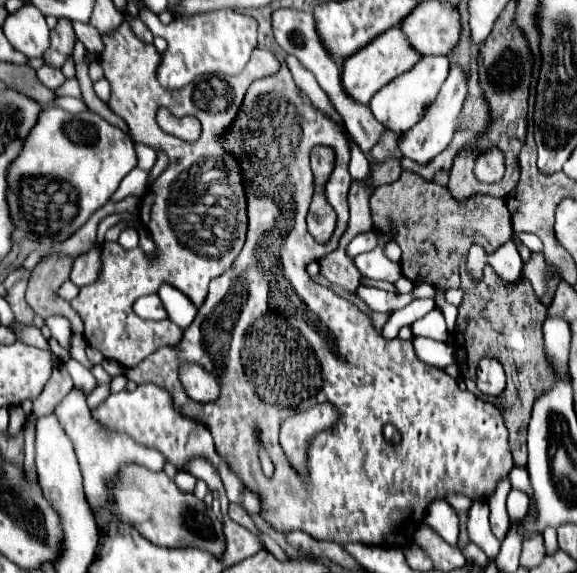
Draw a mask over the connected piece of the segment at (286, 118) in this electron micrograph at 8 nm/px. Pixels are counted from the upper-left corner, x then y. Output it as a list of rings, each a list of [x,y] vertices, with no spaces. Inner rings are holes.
[[[285,63],[275,75],[249,85],[235,121],[217,137],[217,141],[235,157],[243,173],[249,217],[247,241],[231,269],[211,281],[209,295],[199,307],[195,321],[183,331],[183,341],[179,341],[175,349],[157,349],[137,367],[127,369],[125,377],[137,385],[159,385],[171,395],[175,409],[185,417],[207,425],[217,453],[227,461],[229,469],[241,479],[241,483],[257,493],[261,501],[259,515],[277,531],[287,533],[303,529],[315,539],[335,541],[339,545],[365,543],[405,549],[411,545],[415,523],[421,523],[427,515],[427,505],[433,499],[445,497],[447,493],[485,499],[495,490],[498,481],[509,474],[514,461],[503,417],[495,405],[459,389],[457,381],[441,369],[419,361],[411,339],[383,339],[365,313],[347,299],[337,297],[329,287],[311,281],[307,275],[305,265],[331,253],[347,229],[347,193],[351,185],[349,143],[331,119],[309,105],[307,97],[303,97],[293,83],[291,71]],[[315,145],[329,145],[337,155],[337,167],[325,189],[329,203],[337,211],[337,227],[333,237],[323,245],[311,237],[305,225],[305,215],[315,189],[309,165],[309,153]],[[181,363],[195,363],[211,373],[219,381],[219,397],[209,403],[193,401],[177,377],[177,365]],[[323,401],[335,403],[341,417],[331,431],[323,431],[311,441],[309,481],[305,483],[281,451],[279,427],[287,417],[307,411],[309,405]],[[387,423],[393,423],[399,429],[403,437],[399,445],[385,443],[383,425]],[[491,433],[497,433],[497,441]],[[259,449],[263,449],[275,465],[275,475],[271,479],[261,473]]]

